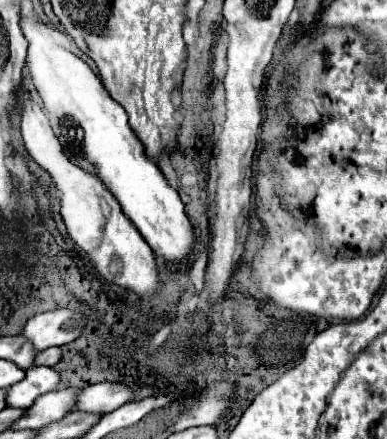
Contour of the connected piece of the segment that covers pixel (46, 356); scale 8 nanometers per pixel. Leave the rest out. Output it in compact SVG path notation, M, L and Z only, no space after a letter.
M50 347L50 349L46 349L46 351L36 353L32 367L38 367L38 365L52 367L52 365L56 365L58 361L60 361L60 349L58 349L58 347Z

